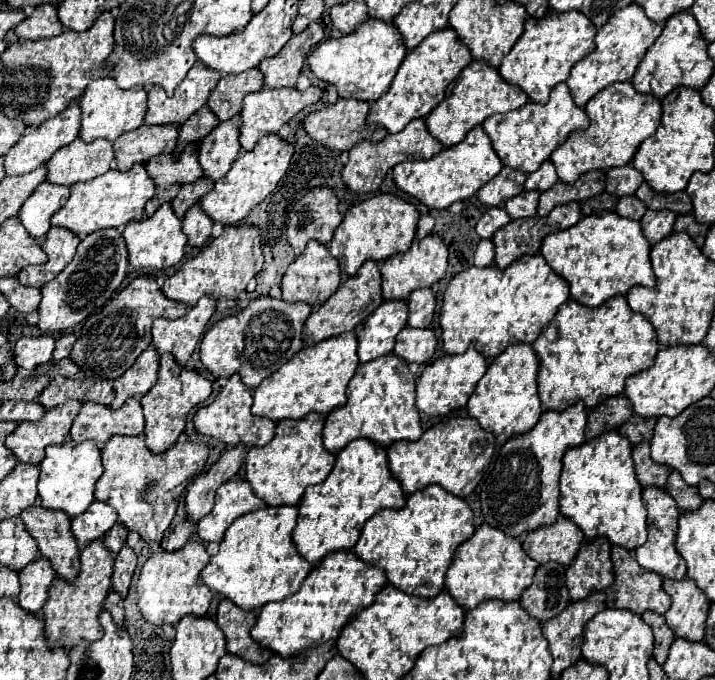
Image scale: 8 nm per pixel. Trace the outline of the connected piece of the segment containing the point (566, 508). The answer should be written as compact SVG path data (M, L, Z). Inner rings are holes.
M618 430L604 432L598 440L588 440L578 448L568 448L560 474L560 512L574 520L588 540L606 536L612 544L634 550L646 542L646 502L634 476L630 452L630 442Z

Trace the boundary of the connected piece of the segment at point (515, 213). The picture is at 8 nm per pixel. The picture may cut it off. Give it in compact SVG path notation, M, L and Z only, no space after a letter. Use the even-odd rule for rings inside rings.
M524 190L522 194L514 196L514 200L506 200L506 212L510 214L510 218L528 218L528 216L536 216L538 198L540 198L540 192Z

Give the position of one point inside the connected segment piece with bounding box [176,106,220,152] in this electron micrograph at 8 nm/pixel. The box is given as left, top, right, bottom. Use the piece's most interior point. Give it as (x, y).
(203, 121)

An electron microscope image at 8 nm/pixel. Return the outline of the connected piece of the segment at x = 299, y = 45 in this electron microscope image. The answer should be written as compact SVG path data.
M318 22L310 24L304 32L294 34L288 44L278 52L278 56L266 58L260 62L260 70L264 74L264 84L268 88L294 86L296 78L302 72L304 60L308 52L324 38L324 30Z

